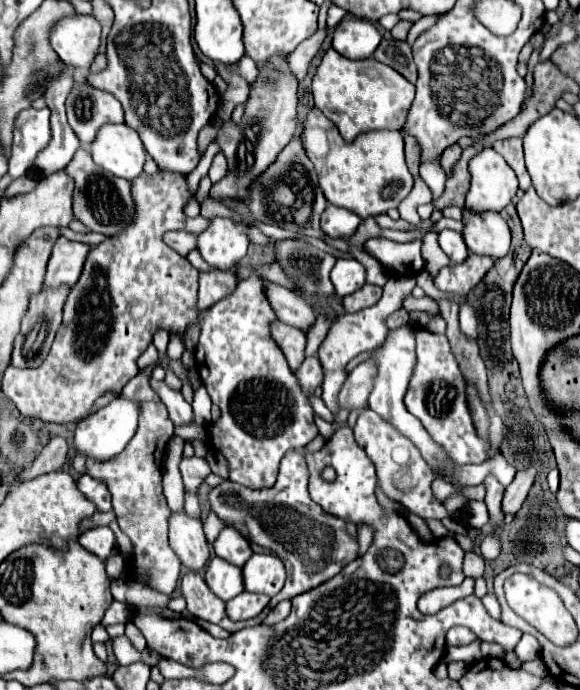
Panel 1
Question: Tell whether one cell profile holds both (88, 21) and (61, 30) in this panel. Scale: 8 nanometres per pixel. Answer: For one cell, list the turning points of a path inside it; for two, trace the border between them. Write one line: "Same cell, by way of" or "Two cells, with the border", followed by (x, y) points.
Same cell, by way of (74, 28)

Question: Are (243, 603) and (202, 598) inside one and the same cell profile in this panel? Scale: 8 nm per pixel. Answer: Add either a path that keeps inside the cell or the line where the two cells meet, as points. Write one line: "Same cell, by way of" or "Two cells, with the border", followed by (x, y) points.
Two cells, with the border (225, 603), (226, 614), (234, 622), (251, 620), (262, 612)

